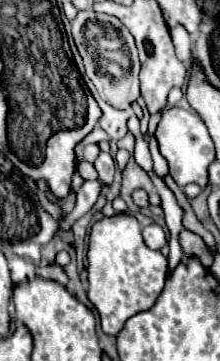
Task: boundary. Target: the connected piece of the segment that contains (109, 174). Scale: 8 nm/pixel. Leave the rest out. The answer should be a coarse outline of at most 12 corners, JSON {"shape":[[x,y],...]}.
{"shape":[[101,152],[95,160],[101,182],[111,184],[115,160]]}

